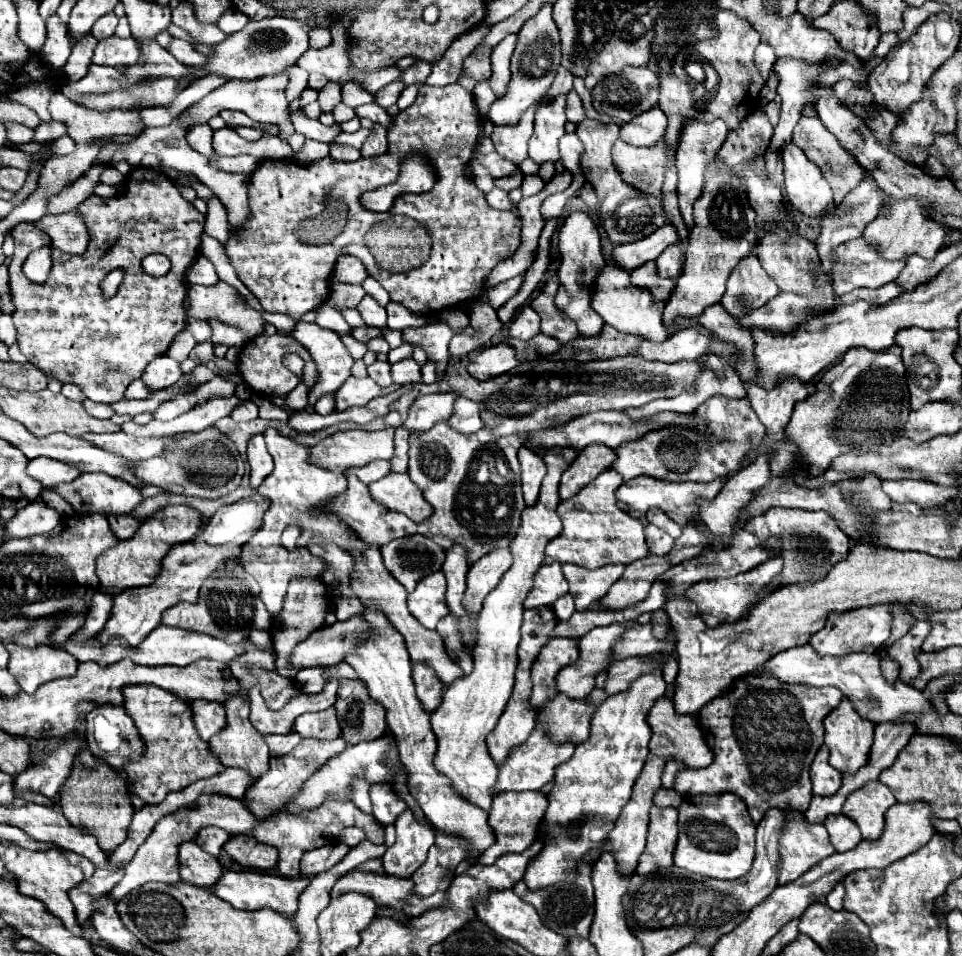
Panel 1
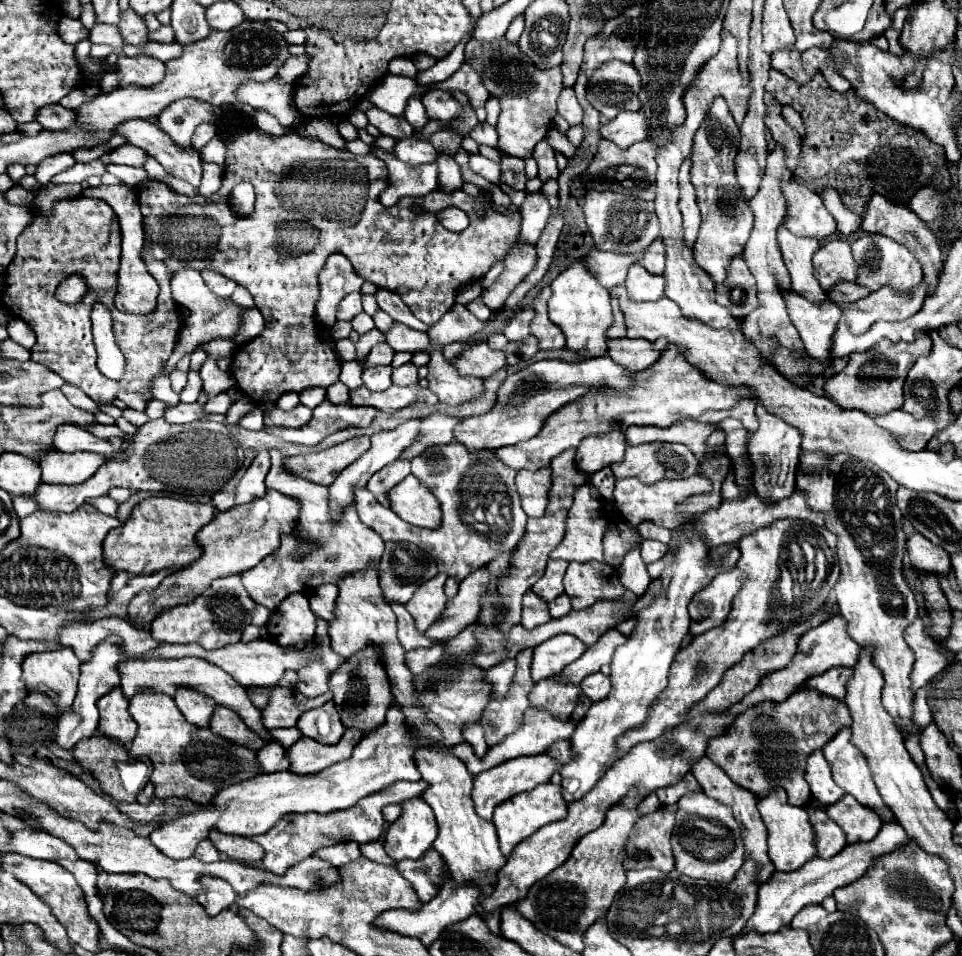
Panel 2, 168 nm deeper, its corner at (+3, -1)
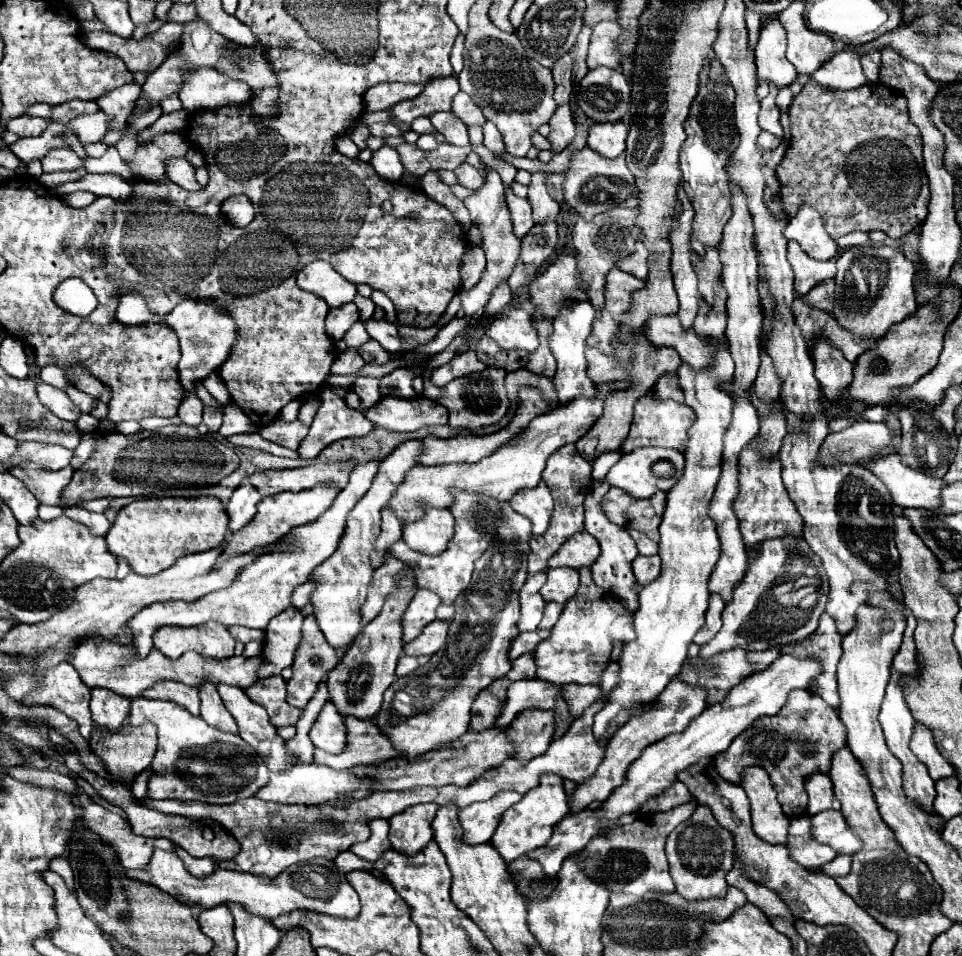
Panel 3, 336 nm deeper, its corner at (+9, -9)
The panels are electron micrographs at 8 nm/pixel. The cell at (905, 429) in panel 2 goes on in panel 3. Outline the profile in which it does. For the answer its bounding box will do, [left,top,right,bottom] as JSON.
[820,422,900,464]

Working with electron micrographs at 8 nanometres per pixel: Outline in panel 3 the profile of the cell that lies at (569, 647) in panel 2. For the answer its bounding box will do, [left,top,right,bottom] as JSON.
[534,568,634,686]

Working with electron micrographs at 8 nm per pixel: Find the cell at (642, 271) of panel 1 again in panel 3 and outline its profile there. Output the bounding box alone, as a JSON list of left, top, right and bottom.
[604,268,642,316]

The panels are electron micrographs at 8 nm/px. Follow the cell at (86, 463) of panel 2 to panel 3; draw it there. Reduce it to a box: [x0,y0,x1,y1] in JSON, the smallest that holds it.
[70,434,96,470]

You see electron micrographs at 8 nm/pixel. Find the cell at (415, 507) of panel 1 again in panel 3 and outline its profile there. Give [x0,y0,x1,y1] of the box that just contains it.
[402,508,454,556]

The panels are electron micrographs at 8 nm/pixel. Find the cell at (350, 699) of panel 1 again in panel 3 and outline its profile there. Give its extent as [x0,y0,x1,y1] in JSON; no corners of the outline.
[328,576,416,718]

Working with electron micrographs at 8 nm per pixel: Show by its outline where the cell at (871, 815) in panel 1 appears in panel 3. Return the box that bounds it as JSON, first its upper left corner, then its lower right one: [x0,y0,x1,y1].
[812,810,862,854]

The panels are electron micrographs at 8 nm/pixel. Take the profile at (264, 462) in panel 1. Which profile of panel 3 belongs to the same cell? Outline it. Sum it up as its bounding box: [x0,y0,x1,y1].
[226,480,262,532]

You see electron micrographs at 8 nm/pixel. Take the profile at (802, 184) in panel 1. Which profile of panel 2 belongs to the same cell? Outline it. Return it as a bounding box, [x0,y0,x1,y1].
[782,180,836,240]

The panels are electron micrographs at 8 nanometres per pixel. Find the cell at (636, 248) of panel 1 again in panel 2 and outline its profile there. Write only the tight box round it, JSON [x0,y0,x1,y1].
[584,250,644,290]

